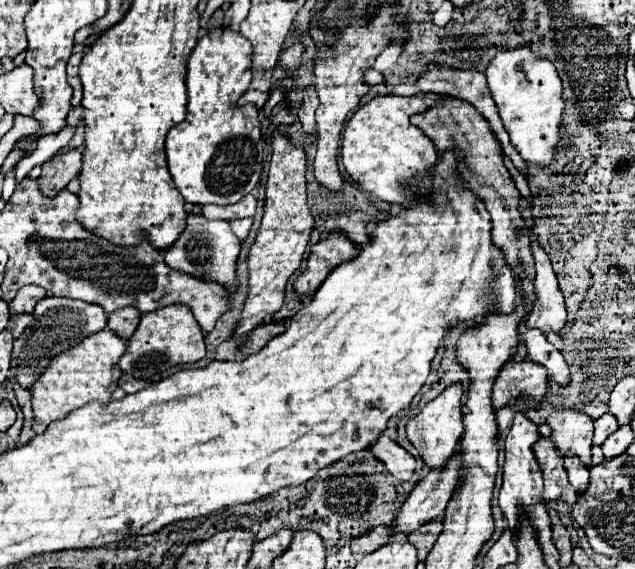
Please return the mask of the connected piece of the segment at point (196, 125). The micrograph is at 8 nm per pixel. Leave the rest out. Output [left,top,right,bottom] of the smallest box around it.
[165,28,263,204]

